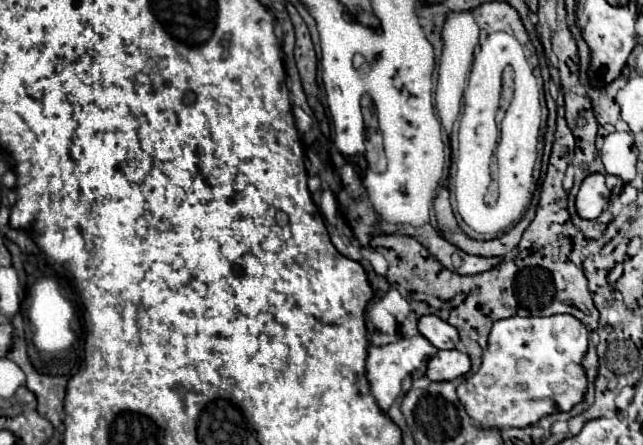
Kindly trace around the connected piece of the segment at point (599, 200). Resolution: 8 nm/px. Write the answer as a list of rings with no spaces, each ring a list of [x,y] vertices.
[[[590,174],[582,186],[580,192],[576,196],[576,210],[578,216],[584,220],[594,220],[602,214],[602,210],[606,208],[610,200],[610,190],[604,184],[604,176],[602,174]]]

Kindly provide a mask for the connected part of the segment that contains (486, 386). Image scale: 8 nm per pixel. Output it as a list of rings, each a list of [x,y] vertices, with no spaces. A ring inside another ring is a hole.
[[[556,314],[548,318],[512,316],[496,320],[488,336],[488,346],[484,348],[482,354],[482,366],[472,378],[470,376],[464,378],[464,382],[458,386],[458,398],[478,428],[532,426],[548,414],[568,412],[582,402],[588,390],[586,372],[582,368],[582,358],[586,350],[588,350],[588,330],[578,318],[570,314]]]

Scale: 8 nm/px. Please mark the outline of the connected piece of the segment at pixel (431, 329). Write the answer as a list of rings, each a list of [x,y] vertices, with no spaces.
[[[422,316],[418,320],[420,334],[430,340],[438,350],[452,350],[458,344],[458,330],[438,316]]]

